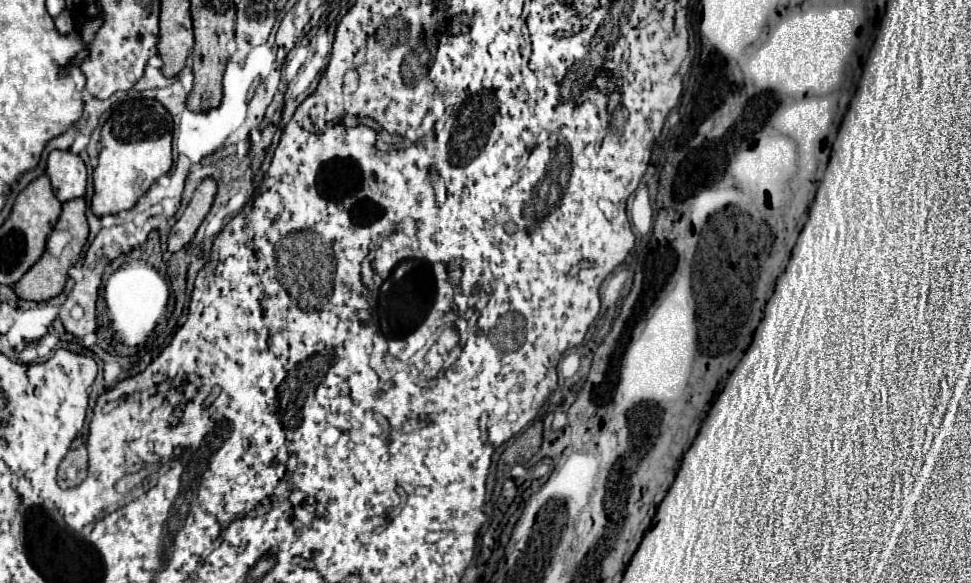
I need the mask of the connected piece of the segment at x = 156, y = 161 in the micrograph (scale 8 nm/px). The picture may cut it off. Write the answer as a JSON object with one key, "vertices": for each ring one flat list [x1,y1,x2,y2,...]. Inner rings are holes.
{"vertices":[[131,99,113,105,109,119,105,121,101,129,101,151,99,151,99,163,93,169,93,199,91,199,91,211,97,217,103,215,115,215,125,209,131,209,139,195,143,195,161,175,165,175,171,169,171,129,173,119,167,113,167,109,153,99]]}

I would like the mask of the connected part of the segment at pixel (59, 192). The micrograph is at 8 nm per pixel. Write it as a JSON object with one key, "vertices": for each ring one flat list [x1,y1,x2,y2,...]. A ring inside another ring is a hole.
{"vertices":[[51,151,45,167,55,197,63,201,71,201,85,195,87,185,87,169,79,155,71,151]]}

